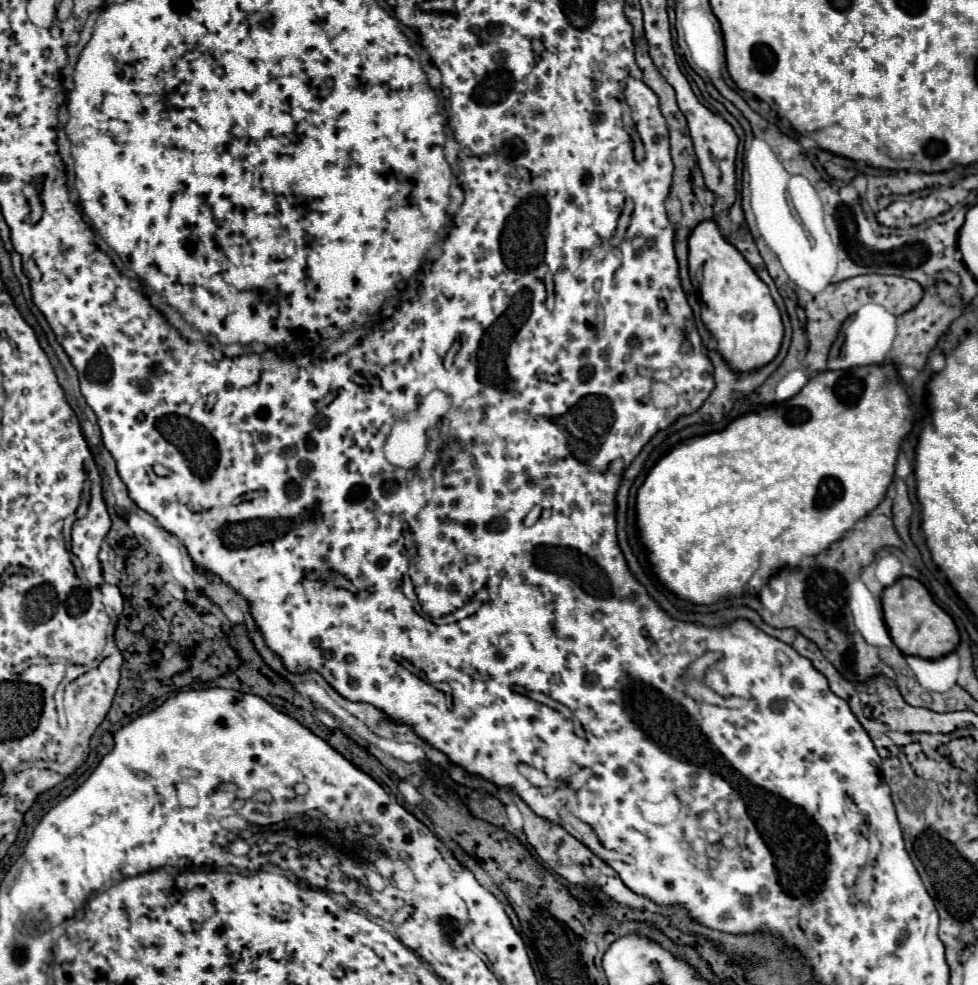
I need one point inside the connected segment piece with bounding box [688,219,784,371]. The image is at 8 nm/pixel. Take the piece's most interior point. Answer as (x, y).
(740, 313)

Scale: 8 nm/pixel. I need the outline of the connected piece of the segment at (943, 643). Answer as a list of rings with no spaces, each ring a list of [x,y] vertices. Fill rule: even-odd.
[[[902,577],[894,585],[886,587],[882,593],[882,607],[890,637],[904,655],[938,659],[952,653],[960,643],[960,635],[952,617],[934,603],[928,589],[916,579]],[[954,633],[956,633],[956,643],[954,643]]]

